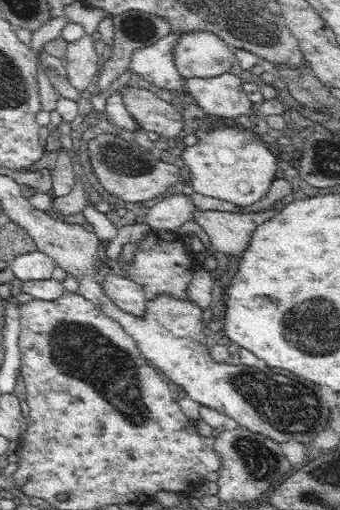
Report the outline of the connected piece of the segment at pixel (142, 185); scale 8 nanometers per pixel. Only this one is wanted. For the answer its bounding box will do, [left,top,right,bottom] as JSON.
[96,163,190,204]

